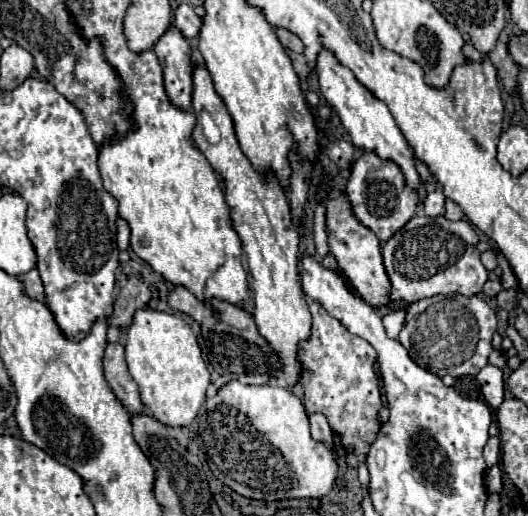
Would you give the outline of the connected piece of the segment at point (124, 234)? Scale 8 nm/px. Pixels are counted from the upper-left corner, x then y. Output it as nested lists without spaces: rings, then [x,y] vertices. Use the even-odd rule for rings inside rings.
[[[120,218],[116,222],[116,226],[118,226],[118,248],[120,250],[126,250],[128,244],[130,244],[130,228],[128,228],[128,222]]]

